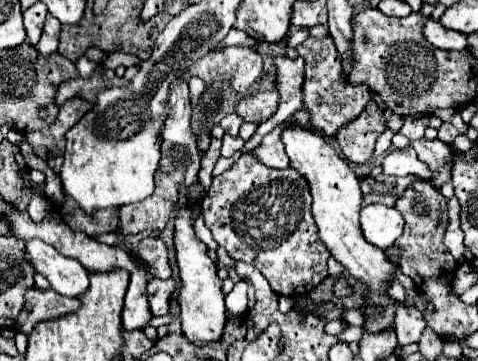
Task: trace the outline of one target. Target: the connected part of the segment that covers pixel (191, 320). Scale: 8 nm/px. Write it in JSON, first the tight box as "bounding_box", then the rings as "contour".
{"bounding_box":[176,208,226,344],"contour":[[[182,208],[176,216],[176,262],[182,278],[178,302],[180,302],[180,320],[182,320],[182,332],[192,344],[208,344],[216,342],[224,334],[226,326],[226,306],[224,306],[224,292],[222,292],[222,280],[216,274],[214,260],[208,258],[206,246],[196,238],[192,228],[192,212],[190,208]]]}

